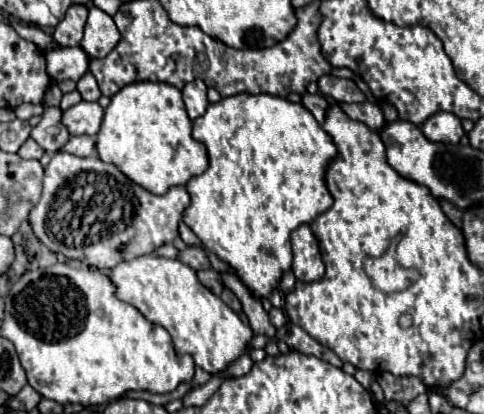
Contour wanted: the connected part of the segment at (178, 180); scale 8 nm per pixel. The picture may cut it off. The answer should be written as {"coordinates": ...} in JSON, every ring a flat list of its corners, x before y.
{"coordinates":[[161,81,129,83,115,93,105,109,95,143,105,163,113,163,153,195,163,195,173,185,185,185,187,179,207,169,207,151,191,137,191,119,187,119,181,91]]}

